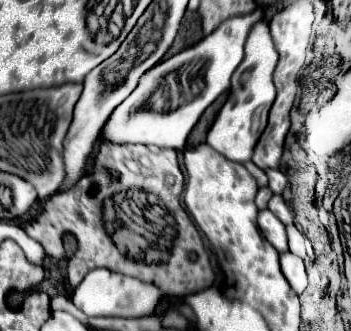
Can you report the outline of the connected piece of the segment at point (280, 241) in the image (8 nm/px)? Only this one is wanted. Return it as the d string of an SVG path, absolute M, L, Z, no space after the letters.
M262 210L258 214L258 228L264 234L264 238L278 250L278 252L286 252L288 250L288 240L286 240L286 228L284 224L270 212L270 210Z

